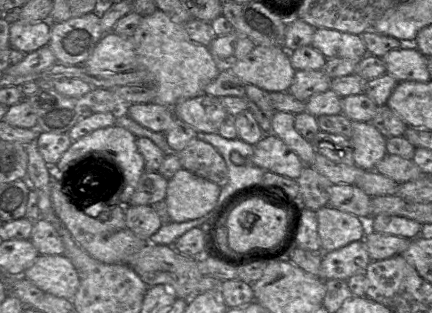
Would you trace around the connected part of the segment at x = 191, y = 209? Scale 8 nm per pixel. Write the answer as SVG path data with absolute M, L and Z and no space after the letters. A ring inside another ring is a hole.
M181 168L169 179L165 202L172 222L204 217L217 206L221 188Z

